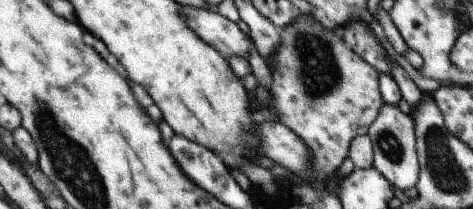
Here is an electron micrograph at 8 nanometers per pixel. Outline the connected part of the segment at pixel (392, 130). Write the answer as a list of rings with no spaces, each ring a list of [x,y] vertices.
[[[385,104],[380,107],[376,121],[372,123],[366,136],[372,145],[372,169],[401,191],[416,187],[420,167],[412,118],[408,114],[402,114],[397,106]]]

